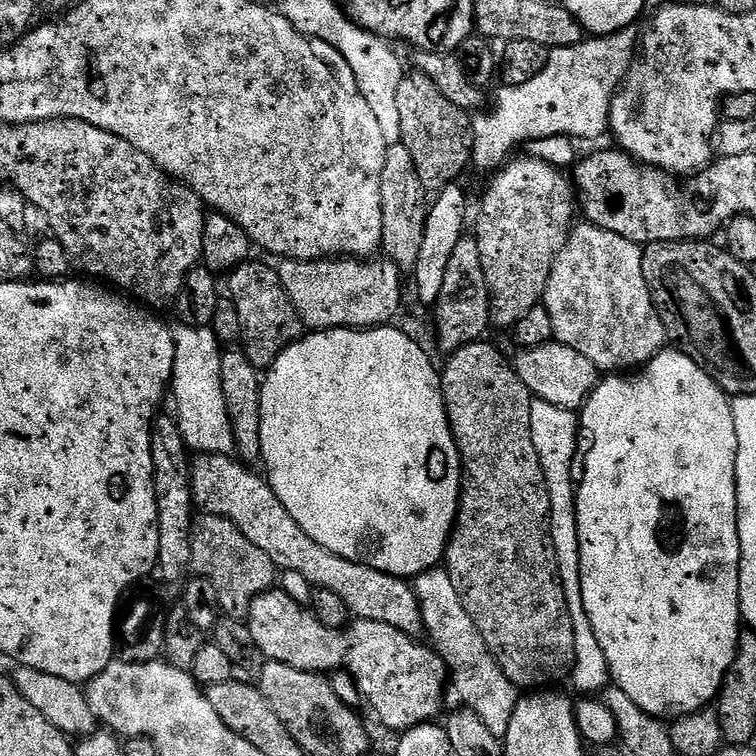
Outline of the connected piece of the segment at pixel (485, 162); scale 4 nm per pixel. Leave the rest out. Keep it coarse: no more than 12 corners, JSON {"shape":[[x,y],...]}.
{"shape":[[618,34],[551,49],[471,119],[487,174],[529,141],[606,136],[635,49]]}

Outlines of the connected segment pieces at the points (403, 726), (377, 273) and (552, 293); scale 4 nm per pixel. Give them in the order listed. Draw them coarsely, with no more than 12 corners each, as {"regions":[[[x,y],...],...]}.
{"regions":[[[269,590],[246,623],[261,654],[345,668],[396,734],[437,719],[448,665],[386,622],[322,626]],[[387,258],[285,260],[280,281],[312,330],[367,330],[402,308]],[[573,227],[542,301],[604,374],[666,347],[643,247]]]}

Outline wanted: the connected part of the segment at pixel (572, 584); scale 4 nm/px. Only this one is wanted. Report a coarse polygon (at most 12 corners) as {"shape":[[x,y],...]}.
{"shape":[[533,399],[530,430],[552,511],[552,541],[574,638],[582,606],[576,412]]}

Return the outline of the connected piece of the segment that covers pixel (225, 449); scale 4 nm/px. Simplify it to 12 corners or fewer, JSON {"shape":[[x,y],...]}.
{"shape":[[177,323],[171,395],[185,446],[232,456],[222,345]]}

